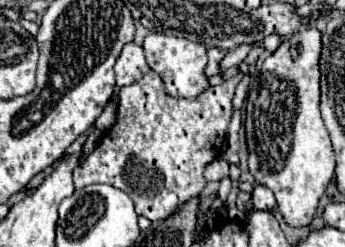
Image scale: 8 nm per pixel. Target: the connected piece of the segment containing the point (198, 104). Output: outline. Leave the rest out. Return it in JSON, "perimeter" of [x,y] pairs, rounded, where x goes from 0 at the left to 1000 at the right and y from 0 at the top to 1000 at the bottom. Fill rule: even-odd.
{"perimeter":[[[432,283],[403,332],[351,356],[345,381],[345,437],[339,437],[339,502],[299,551],[293,583],[252,632],[241,672],[217,688],[217,761],[235,769],[264,745],[322,745],[345,769],[357,769],[386,818],[391,858],[403,874],[449,891],[478,891],[496,874],[530,818],[542,818],[559,794],[577,794],[577,777],[594,761],[600,729],[588,721],[588,680],[641,632],[652,526],[664,510],[664,486],[675,470],[670,405],[681,381],[681,348],[693,340],[699,308],[681,308],[670,324],[652,324],[641,348],[612,348],[612,364],[588,372],[565,405],[536,397],[496,397],[472,381],[472,332],[461,300]]]}

